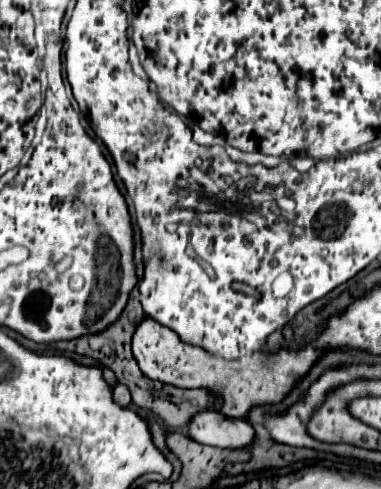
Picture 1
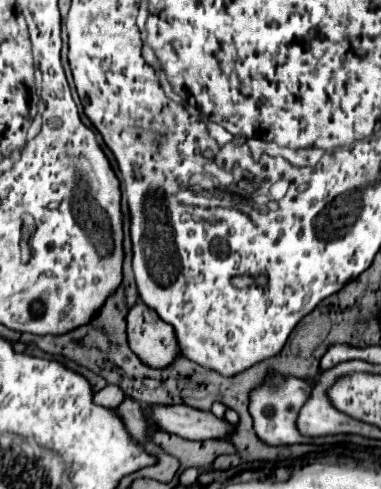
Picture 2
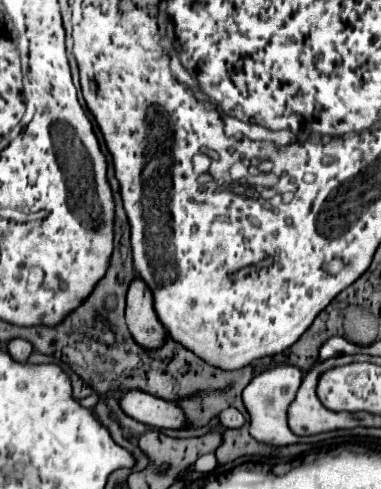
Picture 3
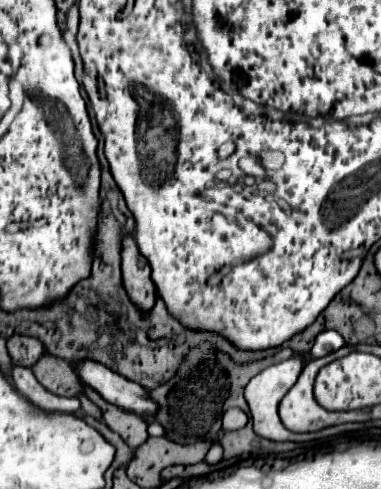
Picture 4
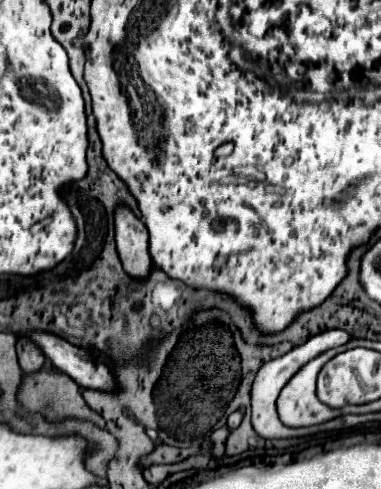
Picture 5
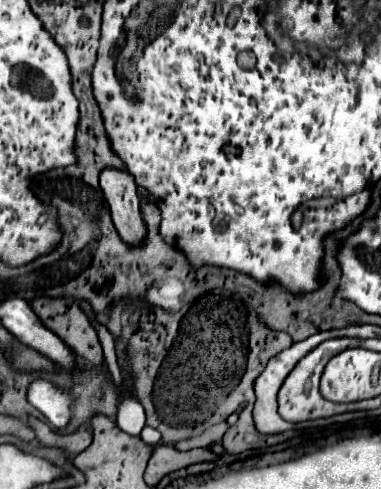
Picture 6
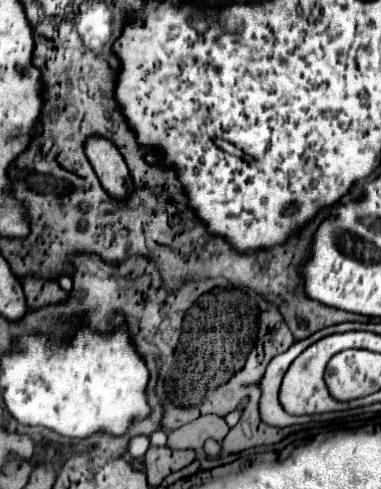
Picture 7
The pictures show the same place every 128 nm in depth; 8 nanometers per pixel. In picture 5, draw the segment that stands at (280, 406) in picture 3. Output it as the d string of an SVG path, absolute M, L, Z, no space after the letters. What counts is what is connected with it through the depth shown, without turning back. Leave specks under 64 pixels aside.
M331 329L328 330L328 332L320 332L320 334L312 336L308 342L304 342L304 344L300 344L300 346L294 346L294 348L292 348L290 352L286 352L284 356L274 358L274 360L266 362L266 364L260 368L260 372L258 372L258 376L256 376L254 384L252 384L252 426L254 426L254 430L256 430L258 436L262 436L262 438L292 438L292 436L300 436L294 428L284 426L284 424L280 422L278 414L276 414L276 398L278 398L280 390L282 390L284 384L298 372L298 368L302 368L302 366L304 366L308 360L312 360L316 354L345 344L350 339L351 337L348 332L341 329Z

